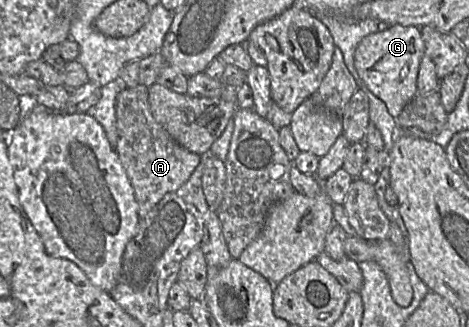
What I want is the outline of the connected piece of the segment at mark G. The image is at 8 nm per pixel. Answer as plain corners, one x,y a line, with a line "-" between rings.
391,25
386,29
365,36
354,53
355,69
365,87
382,100
393,118
397,118
405,105
417,95
417,76
425,44
420,28
416,26

